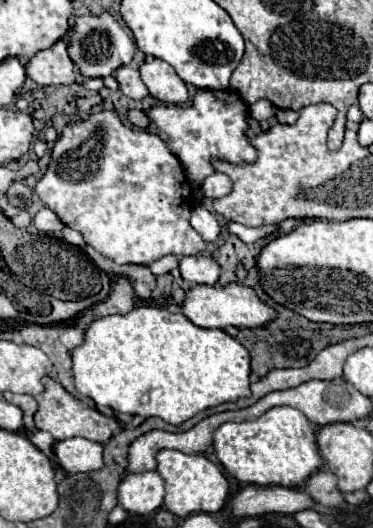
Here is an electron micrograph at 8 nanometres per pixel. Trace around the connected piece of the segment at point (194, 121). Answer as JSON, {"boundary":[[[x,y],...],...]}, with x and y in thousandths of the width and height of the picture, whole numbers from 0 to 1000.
{"boundary":[[[619,165],[592,170],[534,169],[507,203],[410,199],[389,214],[399,222],[399,241],[389,248],[437,263],[448,282],[485,305],[512,350],[539,354],[550,335],[576,328],[576,301],[630,313],[678,309],[689,301],[689,282],[668,271],[657,252],[665,244],[665,197],[641,184],[635,172],[619,172]]]}

